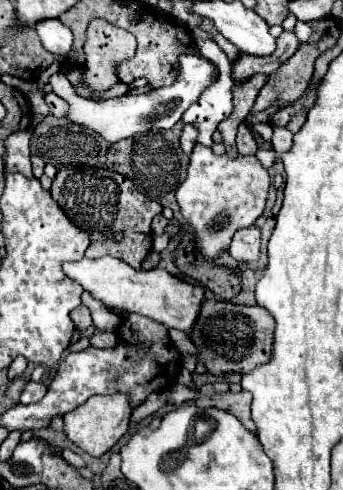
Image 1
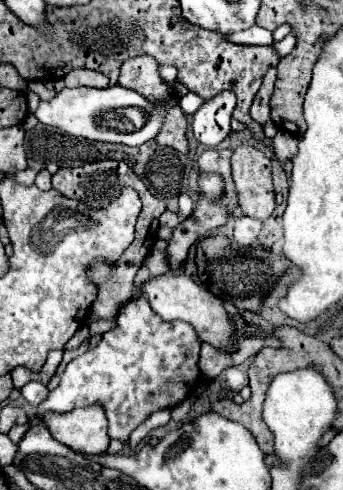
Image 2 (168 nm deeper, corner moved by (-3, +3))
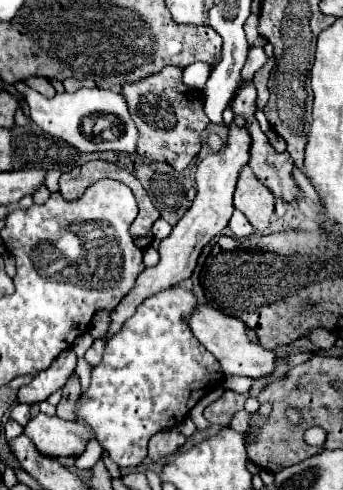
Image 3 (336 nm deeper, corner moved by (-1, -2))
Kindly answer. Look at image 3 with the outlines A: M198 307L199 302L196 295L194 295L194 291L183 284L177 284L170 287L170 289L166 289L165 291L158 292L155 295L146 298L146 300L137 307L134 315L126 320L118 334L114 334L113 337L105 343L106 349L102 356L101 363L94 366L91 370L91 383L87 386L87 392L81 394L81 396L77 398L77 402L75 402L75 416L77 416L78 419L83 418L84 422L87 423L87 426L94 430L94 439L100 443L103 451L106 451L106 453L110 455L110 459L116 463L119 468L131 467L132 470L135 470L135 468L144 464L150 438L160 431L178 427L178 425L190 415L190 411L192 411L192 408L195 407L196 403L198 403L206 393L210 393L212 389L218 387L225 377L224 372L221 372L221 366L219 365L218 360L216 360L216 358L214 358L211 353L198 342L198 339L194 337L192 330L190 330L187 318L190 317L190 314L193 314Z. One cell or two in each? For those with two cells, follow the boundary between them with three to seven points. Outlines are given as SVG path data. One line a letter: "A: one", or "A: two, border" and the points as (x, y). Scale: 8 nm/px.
A: one

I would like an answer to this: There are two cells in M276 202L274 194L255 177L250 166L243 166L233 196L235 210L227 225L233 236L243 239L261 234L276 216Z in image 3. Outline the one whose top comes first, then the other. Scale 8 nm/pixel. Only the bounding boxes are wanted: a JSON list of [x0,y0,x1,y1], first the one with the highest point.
[[233,166,276,234],[228,209,256,238]]

